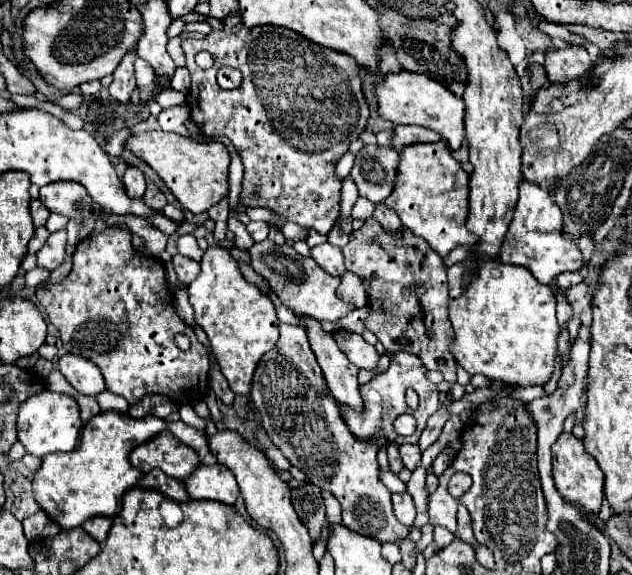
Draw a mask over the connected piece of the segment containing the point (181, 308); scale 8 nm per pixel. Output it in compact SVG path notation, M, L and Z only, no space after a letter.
M186 289L183 291L175 292L175 307L176 312L189 327L195 327L197 321L195 321L194 310L189 302L189 296Z

